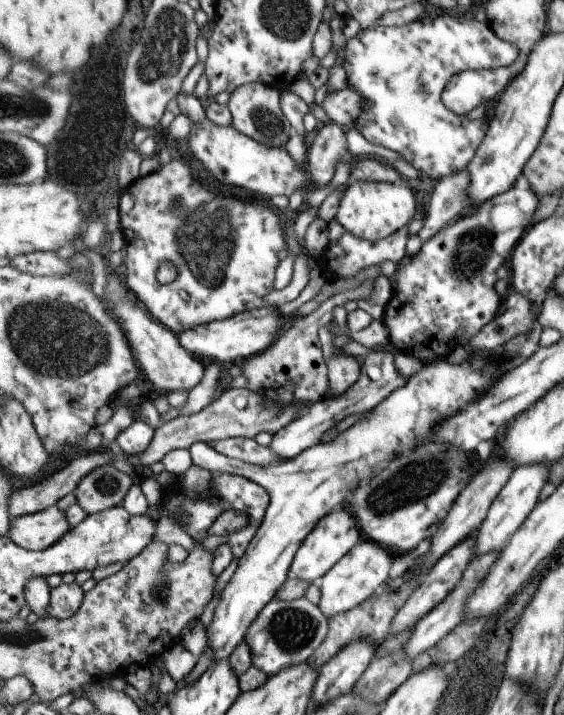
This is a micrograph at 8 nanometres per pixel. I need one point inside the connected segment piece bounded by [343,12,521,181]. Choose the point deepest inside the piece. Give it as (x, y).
(401, 72)

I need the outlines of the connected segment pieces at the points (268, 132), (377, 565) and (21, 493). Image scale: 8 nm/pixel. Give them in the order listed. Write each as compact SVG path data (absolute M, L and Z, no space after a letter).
M263 82L242 85L230 94L229 109L233 116L233 126L237 132L253 138L255 142L267 146L285 147L294 130L284 111L281 110L281 89Z
M363 538L351 552L345 556L318 582L321 590L319 606L327 618L335 617L348 610L355 609L371 598L390 580L389 572L393 566L395 552L378 542Z
M108 450L79 455L65 468L55 472L52 476L38 482L36 485L27 486L27 488L19 485L18 491L16 490L11 496L11 500L9 500L9 514L11 520L21 516L35 514L47 510L47 508L51 508L51 506L55 506L63 496L75 493L79 484L89 472L93 472L95 468L99 468L99 466L103 466L103 464L110 464L111 460L113 460L113 454Z

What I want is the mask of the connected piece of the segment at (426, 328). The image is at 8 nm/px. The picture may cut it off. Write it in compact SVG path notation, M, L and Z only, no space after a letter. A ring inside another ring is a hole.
M521 178L516 185L513 186L513 189L509 190L506 194L499 195L491 201L485 202L478 211L470 210L460 218L457 218L455 223L441 230L441 232L439 232L437 236L433 236L431 240L424 242L422 247L417 250L415 254L411 254L404 259L405 266L403 266L402 272L399 272L399 278L397 278L397 282L395 282L392 298L385 307L382 319L388 330L389 342L398 352L413 355L420 359L423 364L431 364L449 358L457 346L465 346L465 344L460 344L461 338L465 338L466 342L470 342L471 338L481 333L485 326L488 326L489 322L492 322L498 316L503 309L504 294L497 292L497 288L495 288L495 284L497 284L497 280L499 280L499 278L497 278L497 270L499 270L502 265L508 265L513 255L513 250L515 250L515 246L520 245L520 241L533 226L533 216L535 216L538 207L538 195L533 192L529 180Z

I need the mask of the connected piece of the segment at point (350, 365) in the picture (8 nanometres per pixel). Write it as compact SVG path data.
M334 350L333 356L327 362L329 369L329 386L326 397L341 396L350 386L353 386L362 373L362 359L346 356Z

